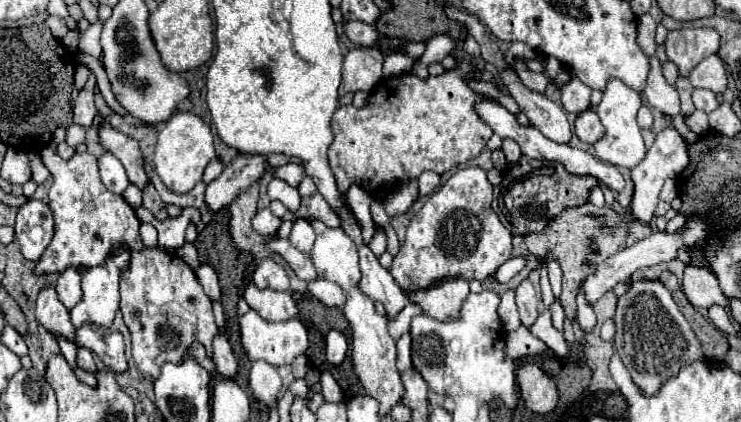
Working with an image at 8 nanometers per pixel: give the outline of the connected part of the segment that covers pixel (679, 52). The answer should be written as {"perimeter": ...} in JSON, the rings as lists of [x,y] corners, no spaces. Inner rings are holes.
{"perimeter":[[[681,29],[671,31],[665,41],[665,51],[671,63],[677,65],[679,77],[689,77],[691,69],[705,57],[717,53],[719,35],[715,29]]]}

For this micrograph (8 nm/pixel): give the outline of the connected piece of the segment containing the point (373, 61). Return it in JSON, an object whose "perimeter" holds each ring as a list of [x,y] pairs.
{"perimeter":[[[355,47],[345,55],[343,61],[343,81],[339,95],[355,91],[371,91],[381,79],[383,53],[373,47]]]}

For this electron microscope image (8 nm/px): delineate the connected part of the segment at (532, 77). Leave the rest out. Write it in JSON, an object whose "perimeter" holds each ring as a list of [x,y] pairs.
{"perimeter":[[[515,59],[515,69],[517,69],[517,75],[521,77],[525,87],[529,87],[531,91],[545,93],[547,85],[549,85],[549,79],[545,77],[545,73],[531,73],[531,71],[527,71],[525,65],[519,59]]]}

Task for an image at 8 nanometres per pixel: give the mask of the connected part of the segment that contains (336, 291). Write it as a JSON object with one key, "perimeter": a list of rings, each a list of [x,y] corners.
{"perimeter":[[[317,279],[317,281],[309,283],[309,293],[313,297],[317,297],[327,307],[339,307],[341,309],[345,305],[343,289],[341,287],[335,287],[333,283],[329,283],[325,279]]]}

